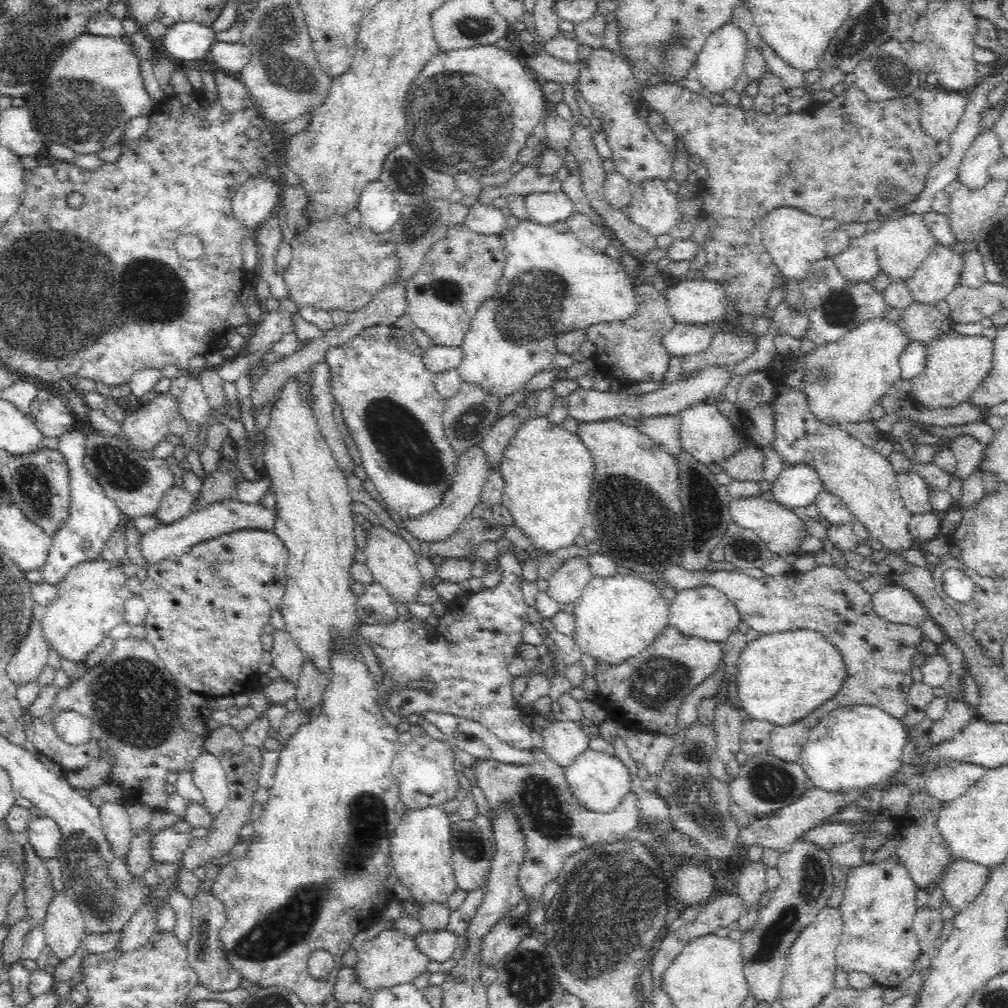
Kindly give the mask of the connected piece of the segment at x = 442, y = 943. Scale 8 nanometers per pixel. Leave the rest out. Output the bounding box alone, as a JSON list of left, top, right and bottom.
[416,930,457,962]

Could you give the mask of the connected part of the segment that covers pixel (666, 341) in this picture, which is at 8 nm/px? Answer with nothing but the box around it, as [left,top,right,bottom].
[661,324,727,356]

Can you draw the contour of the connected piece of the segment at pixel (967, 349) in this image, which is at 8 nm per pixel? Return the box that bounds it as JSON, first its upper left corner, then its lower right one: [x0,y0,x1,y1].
[911,332,994,410]

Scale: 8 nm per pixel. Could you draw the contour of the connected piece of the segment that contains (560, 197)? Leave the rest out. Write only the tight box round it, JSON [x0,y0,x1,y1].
[524,190,575,226]

